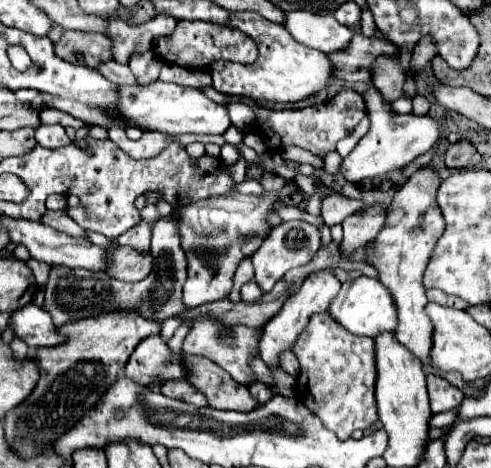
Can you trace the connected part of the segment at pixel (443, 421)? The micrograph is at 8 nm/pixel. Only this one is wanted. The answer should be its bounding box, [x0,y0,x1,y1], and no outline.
[430,411,456,427]

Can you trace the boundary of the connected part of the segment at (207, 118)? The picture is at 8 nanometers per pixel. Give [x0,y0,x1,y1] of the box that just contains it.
[118,81,232,135]

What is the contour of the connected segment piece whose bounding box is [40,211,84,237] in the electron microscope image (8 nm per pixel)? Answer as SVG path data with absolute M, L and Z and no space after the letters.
M46 211L42 217L40 217L40 223L56 229L56 231L62 231L66 235L72 235L72 237L82 237L84 235L84 229L80 229L76 225L76 221L72 221L66 211Z

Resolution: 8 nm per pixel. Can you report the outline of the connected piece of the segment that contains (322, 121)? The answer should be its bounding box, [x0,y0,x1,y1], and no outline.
[256,91,366,155]

